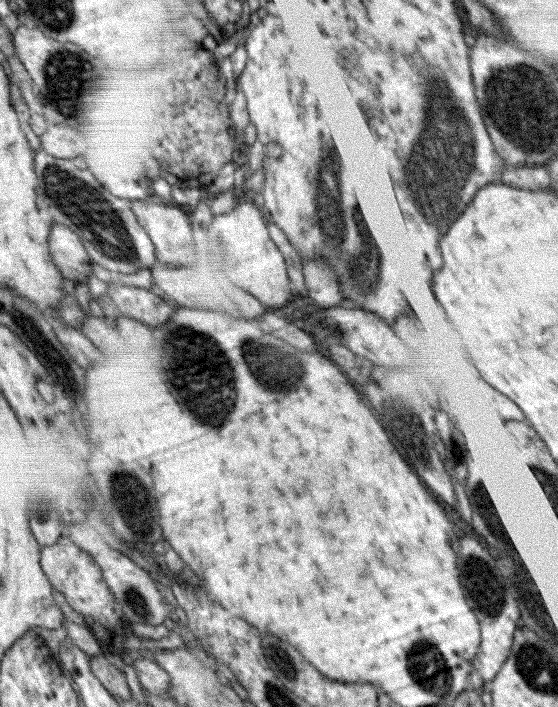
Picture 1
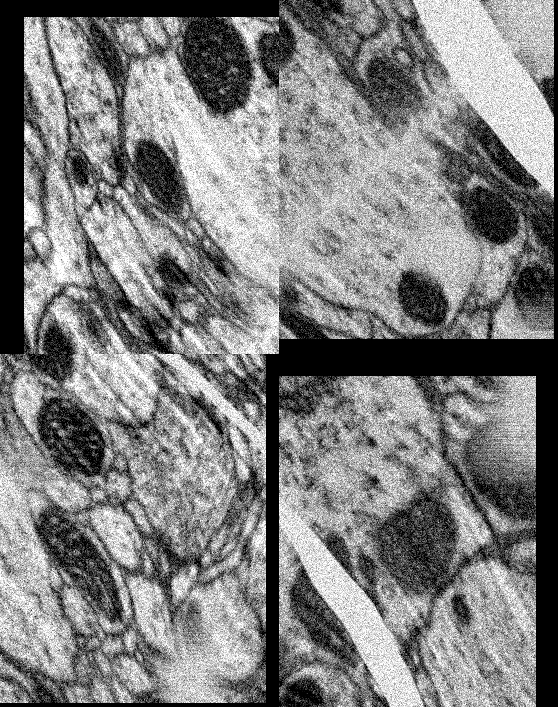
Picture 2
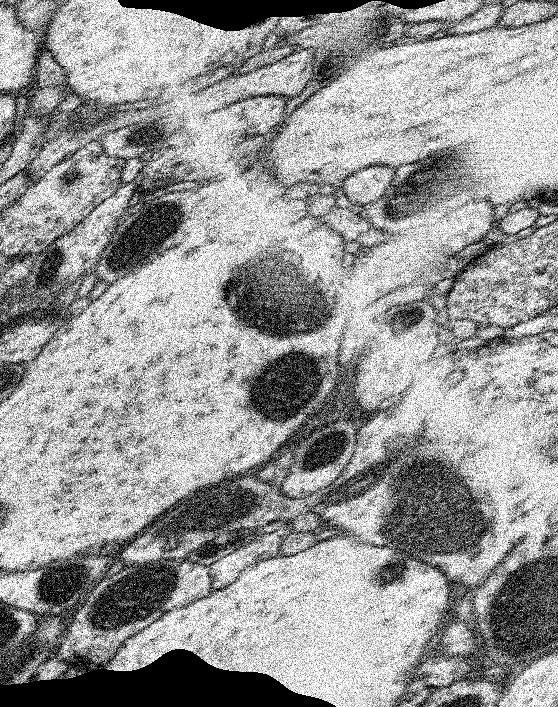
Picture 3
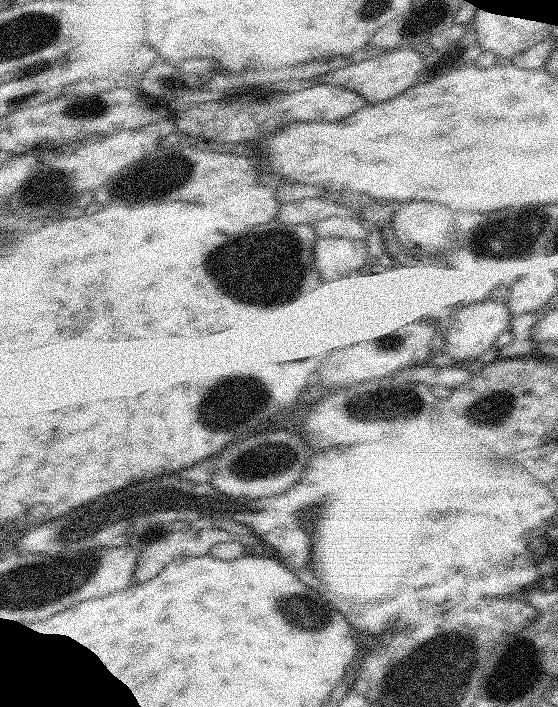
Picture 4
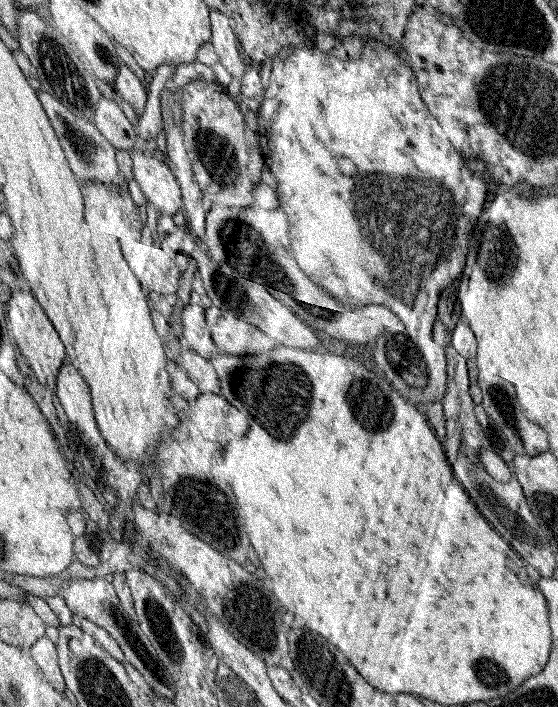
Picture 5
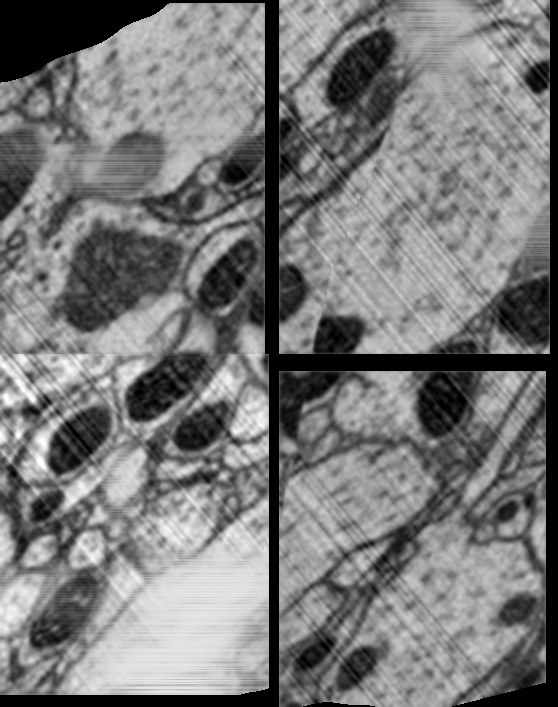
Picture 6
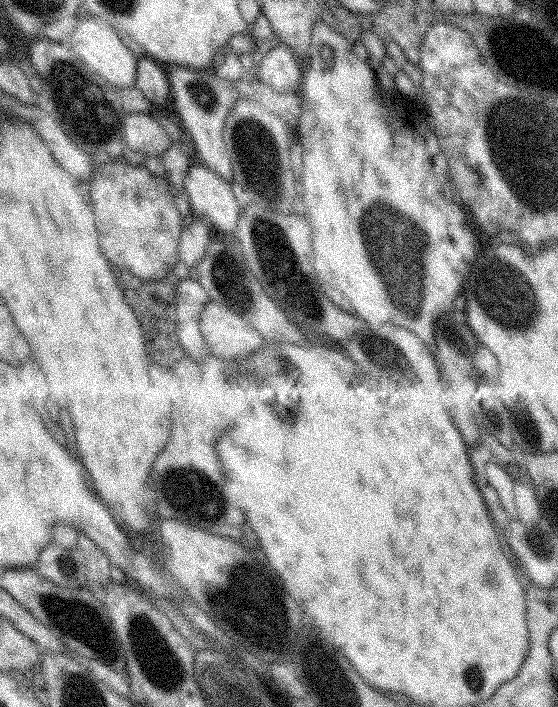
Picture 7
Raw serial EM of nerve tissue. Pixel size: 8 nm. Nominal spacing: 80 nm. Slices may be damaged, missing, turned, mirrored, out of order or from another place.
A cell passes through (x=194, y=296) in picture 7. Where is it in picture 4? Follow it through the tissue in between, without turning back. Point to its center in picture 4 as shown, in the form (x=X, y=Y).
(x=340, y=227)

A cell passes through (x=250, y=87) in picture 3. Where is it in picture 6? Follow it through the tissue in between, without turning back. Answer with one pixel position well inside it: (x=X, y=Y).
(x=312, y=611)

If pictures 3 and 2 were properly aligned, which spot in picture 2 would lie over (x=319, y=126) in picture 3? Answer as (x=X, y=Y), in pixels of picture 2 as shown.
(x=29, y=644)

